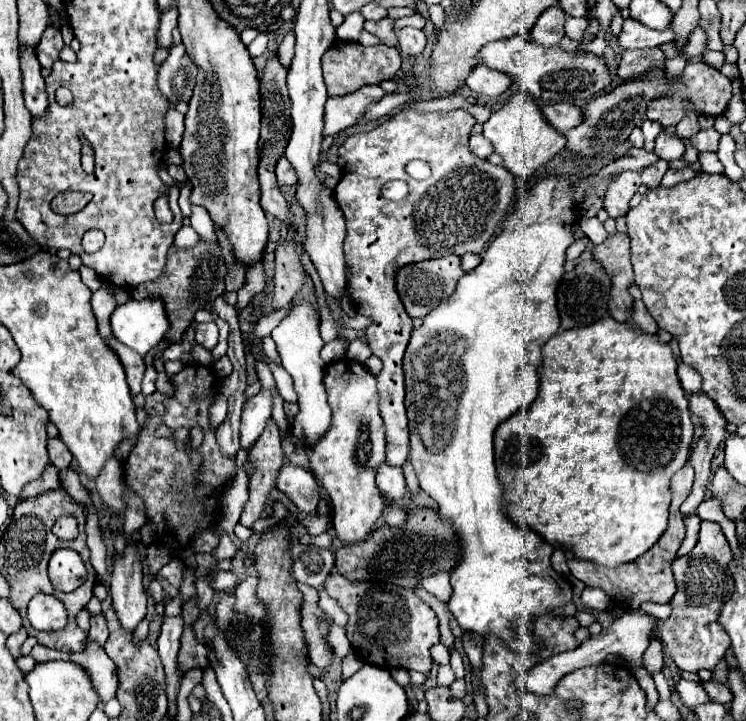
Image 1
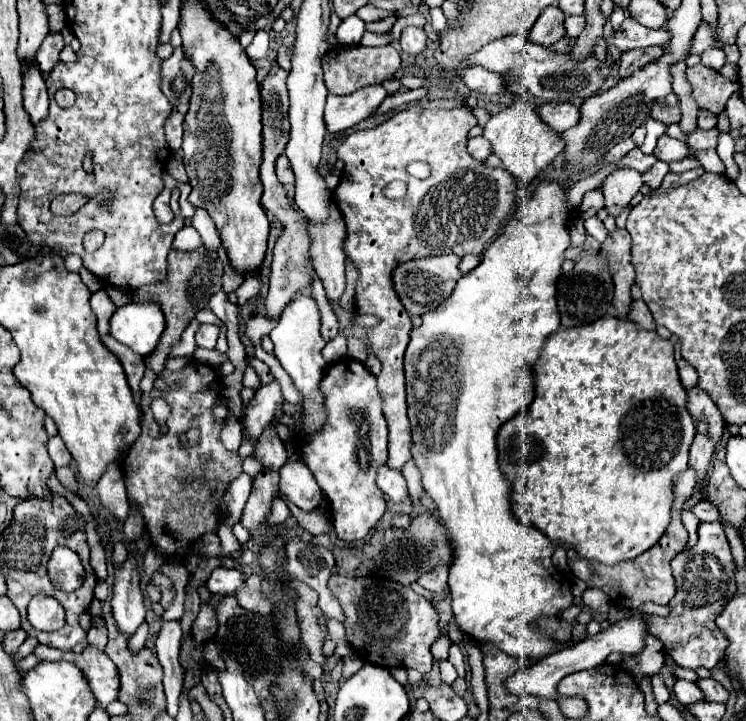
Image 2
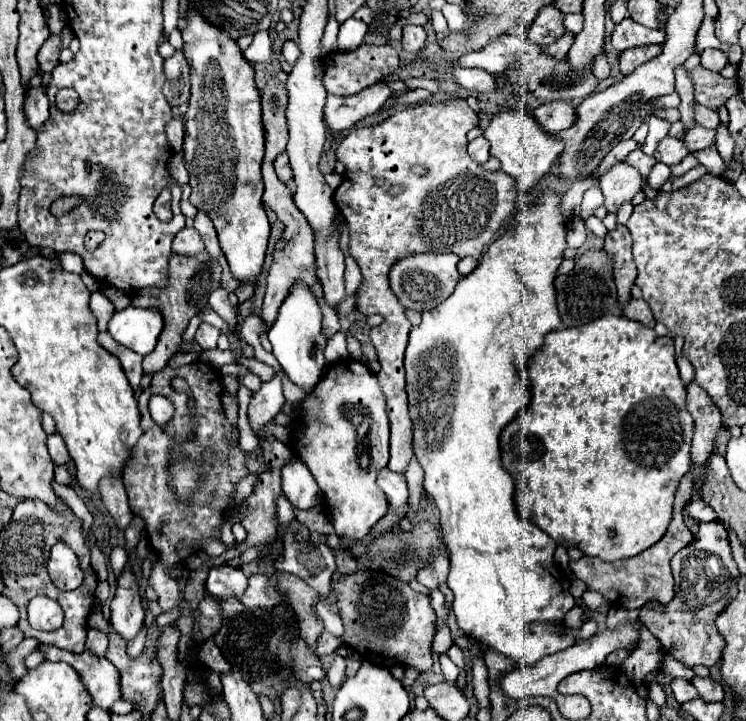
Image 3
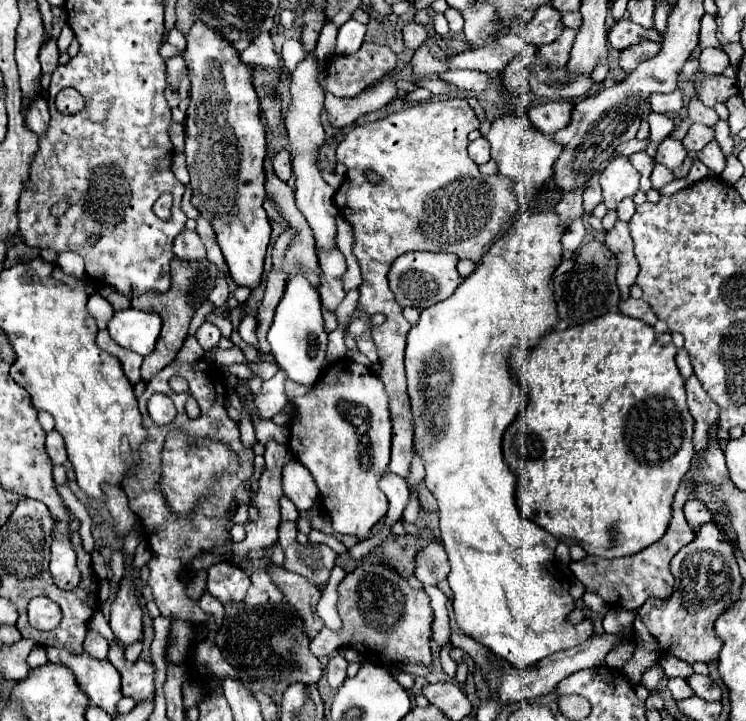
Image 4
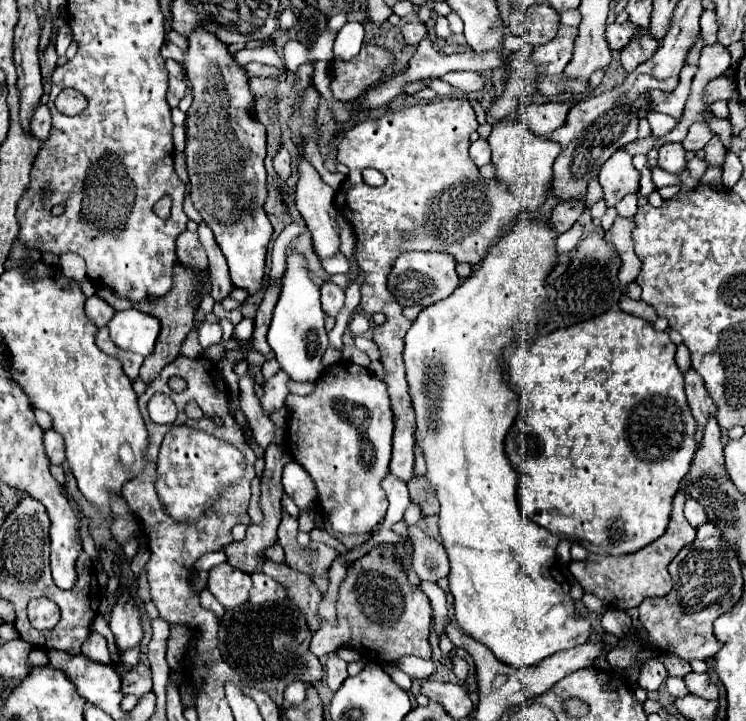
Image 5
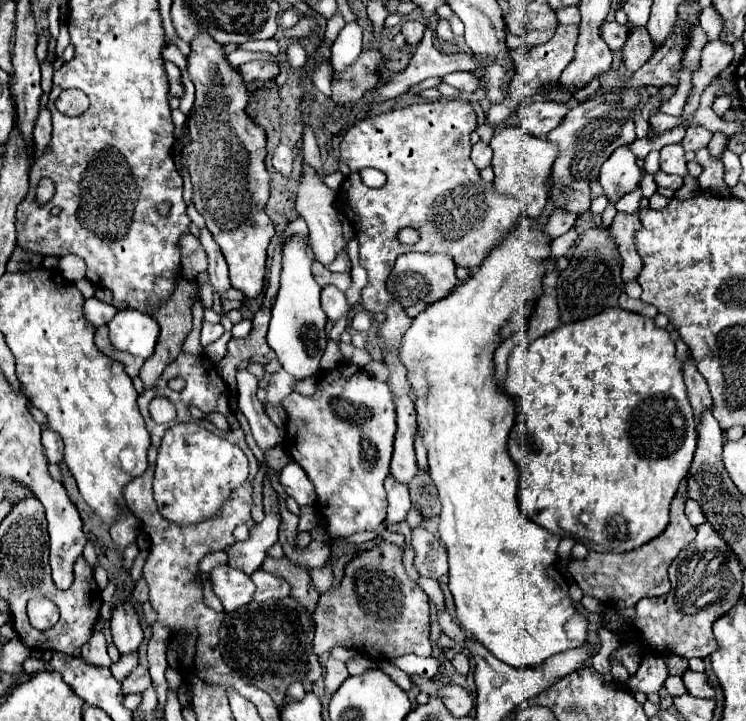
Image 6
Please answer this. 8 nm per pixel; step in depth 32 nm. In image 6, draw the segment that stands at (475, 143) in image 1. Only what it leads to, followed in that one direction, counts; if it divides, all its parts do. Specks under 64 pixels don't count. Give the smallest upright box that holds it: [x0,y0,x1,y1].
[472,142,492,170]

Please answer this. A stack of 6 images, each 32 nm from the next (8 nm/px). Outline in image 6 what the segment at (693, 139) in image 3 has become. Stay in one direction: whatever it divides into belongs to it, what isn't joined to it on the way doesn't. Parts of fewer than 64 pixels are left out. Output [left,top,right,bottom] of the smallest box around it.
[682,126,712,152]

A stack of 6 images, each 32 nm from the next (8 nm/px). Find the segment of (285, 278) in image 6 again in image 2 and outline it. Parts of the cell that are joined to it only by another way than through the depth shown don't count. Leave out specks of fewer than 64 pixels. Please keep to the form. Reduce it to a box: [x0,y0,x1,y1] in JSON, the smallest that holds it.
[270,292,326,436]

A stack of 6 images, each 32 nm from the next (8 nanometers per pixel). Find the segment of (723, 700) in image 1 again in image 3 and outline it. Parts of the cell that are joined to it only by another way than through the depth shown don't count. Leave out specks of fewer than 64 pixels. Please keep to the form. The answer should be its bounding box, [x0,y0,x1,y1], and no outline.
[692,676,724,702]

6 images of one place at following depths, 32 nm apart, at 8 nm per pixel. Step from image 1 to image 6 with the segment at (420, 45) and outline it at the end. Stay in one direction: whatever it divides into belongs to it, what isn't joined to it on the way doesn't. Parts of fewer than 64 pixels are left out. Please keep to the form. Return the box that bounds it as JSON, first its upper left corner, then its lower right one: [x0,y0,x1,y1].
[402,20,426,46]

